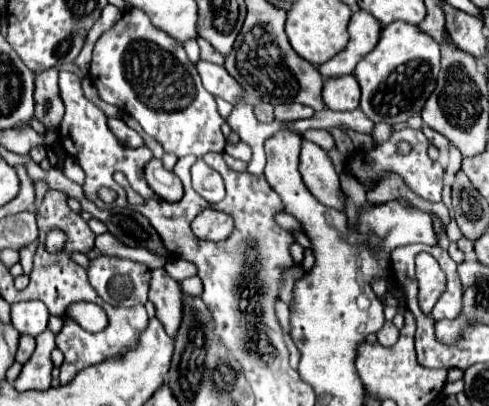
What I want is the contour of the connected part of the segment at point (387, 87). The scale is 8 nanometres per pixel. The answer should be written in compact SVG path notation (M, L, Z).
M390 23L390 27L382 29L380 41L370 51L354 71L358 85L362 89L360 109L374 123L404 123L414 113L418 113L430 93L434 91L434 83L440 71L440 49L438 43L422 33L416 25L410 23Z

